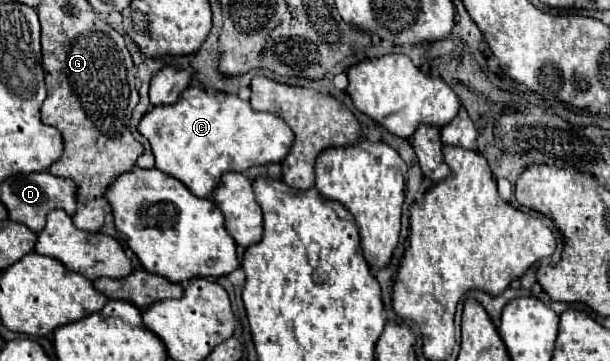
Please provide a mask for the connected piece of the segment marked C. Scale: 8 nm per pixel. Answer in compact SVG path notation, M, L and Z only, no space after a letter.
M188 87L174 105L154 107L152 111L148 111L138 123L138 131L150 141L152 153L156 157L156 169L182 181L198 197L210 197L224 173L230 171L246 173L252 165L282 163L294 143L290 127L274 113L258 113L250 107L250 103L240 101L236 95L228 93L208 95L202 87Z

